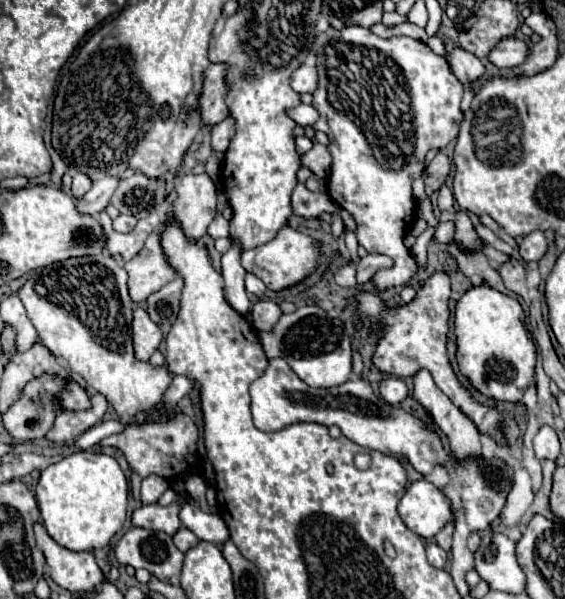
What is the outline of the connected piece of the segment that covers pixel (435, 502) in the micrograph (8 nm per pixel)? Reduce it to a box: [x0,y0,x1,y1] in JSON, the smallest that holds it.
[398,479,452,539]

